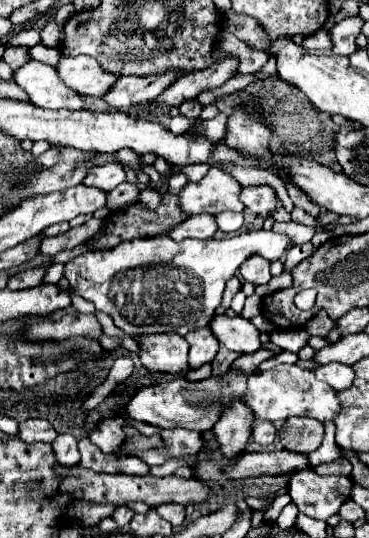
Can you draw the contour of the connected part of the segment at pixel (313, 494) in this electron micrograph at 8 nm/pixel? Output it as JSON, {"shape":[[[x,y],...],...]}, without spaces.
{"shape":[[[313,468],[296,472],[288,483],[288,494],[300,512],[326,520],[350,498],[352,480],[346,476],[320,476]]]}

